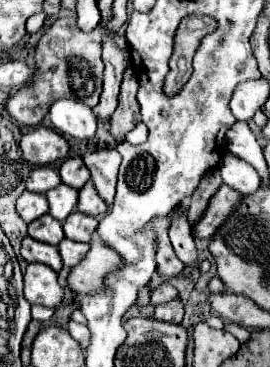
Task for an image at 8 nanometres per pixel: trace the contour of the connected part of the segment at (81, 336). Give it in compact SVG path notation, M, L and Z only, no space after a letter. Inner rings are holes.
M70 322L68 324L68 332L74 336L74 340L86 350L88 348L88 344L90 344L90 330L88 330L88 326L82 326L82 324L78 324L78 322Z

